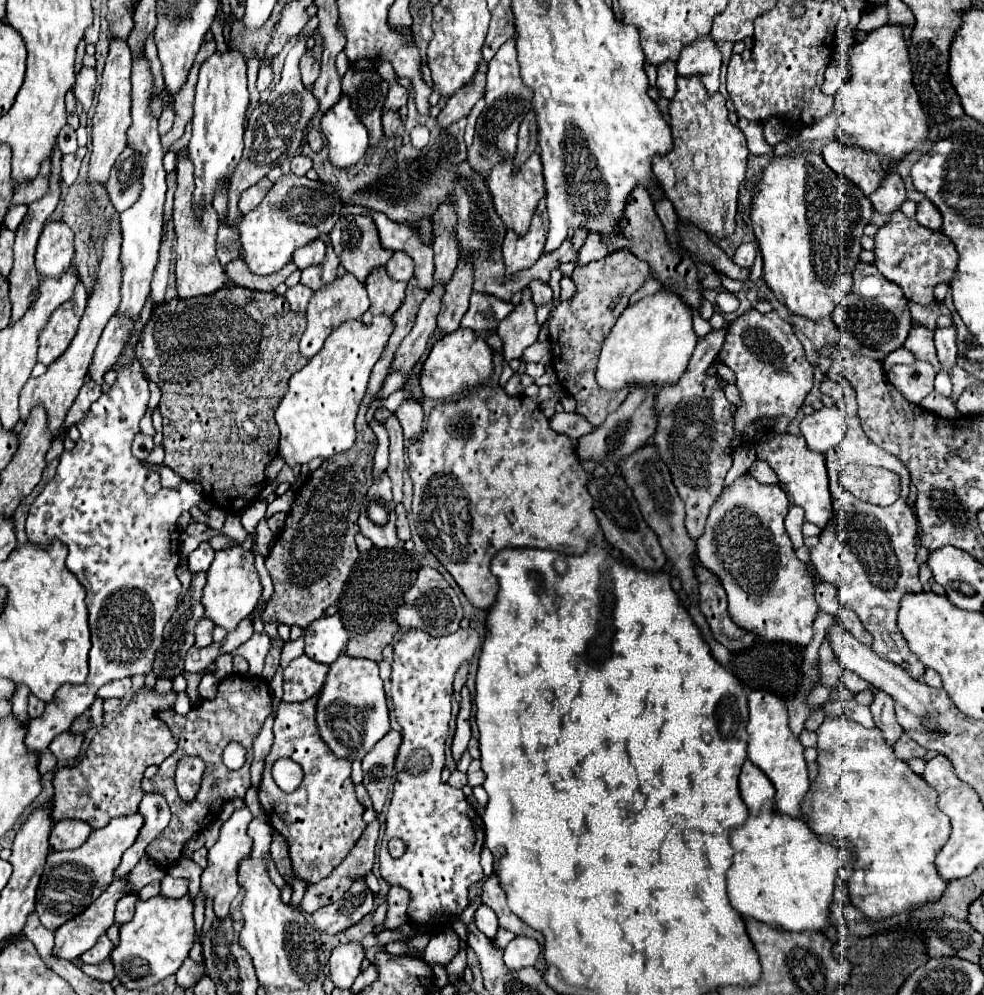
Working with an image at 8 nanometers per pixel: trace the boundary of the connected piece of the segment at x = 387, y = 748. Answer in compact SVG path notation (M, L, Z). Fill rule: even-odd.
M392 729L362 759L362 771L364 771L362 783L368 789L372 803L374 803L372 807L376 811L380 811L384 807L384 801L388 795L388 785L394 775L394 761L398 755L400 741L402 741L402 733Z

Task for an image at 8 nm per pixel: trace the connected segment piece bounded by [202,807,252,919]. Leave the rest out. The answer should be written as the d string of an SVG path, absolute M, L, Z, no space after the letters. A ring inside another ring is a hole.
M248 807L244 809L236 809L232 813L232 817L222 825L220 829L220 837L214 843L212 849L208 849L208 867L202 873L202 891L204 891L204 899L212 899L212 907L214 907L214 915L218 919L228 917L230 913L230 901L238 895L240 885L236 879L238 873L238 863L250 855L252 849L252 839L246 835L246 827L252 821L252 813L248 811Z

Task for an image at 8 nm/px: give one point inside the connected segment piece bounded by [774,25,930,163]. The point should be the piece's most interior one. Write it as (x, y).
(878, 109)

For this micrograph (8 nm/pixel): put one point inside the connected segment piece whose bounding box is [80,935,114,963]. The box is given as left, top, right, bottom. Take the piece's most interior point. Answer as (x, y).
(100, 951)

